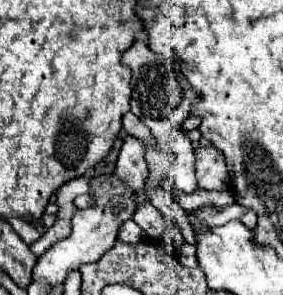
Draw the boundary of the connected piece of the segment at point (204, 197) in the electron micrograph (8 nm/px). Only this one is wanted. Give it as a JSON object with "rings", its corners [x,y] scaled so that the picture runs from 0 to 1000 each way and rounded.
{"rings":[[[700,637],[678,658],[657,658],[629,641],[608,647],[618,681],[654,712],[675,715],[717,698],[809,698],[823,692],[823,664],[809,644],[788,651],[731,651],[717,637]]]}

